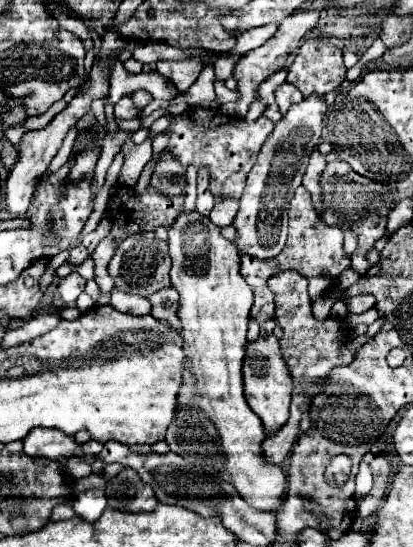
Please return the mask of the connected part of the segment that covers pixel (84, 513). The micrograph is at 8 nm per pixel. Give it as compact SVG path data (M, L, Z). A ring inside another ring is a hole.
M88 489L88 491L78 493L78 497L72 501L72 505L76 509L76 515L94 523L106 509L106 495L102 489Z

